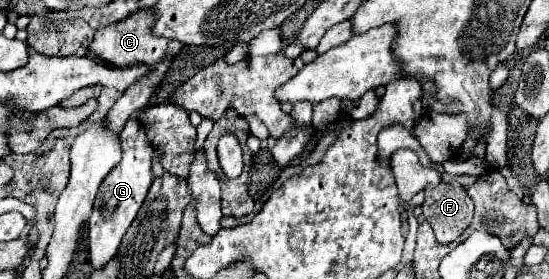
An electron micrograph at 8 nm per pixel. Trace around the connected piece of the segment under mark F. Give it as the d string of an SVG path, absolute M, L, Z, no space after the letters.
M440 182L434 188L428 186L424 192L426 200L422 204L422 214L434 228L436 240L440 244L456 242L472 222L474 204L468 192L456 182Z

